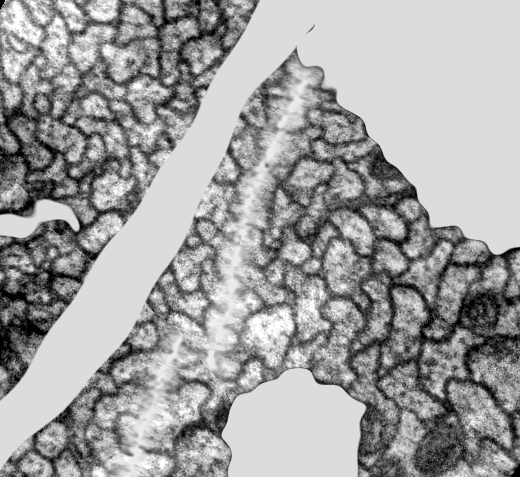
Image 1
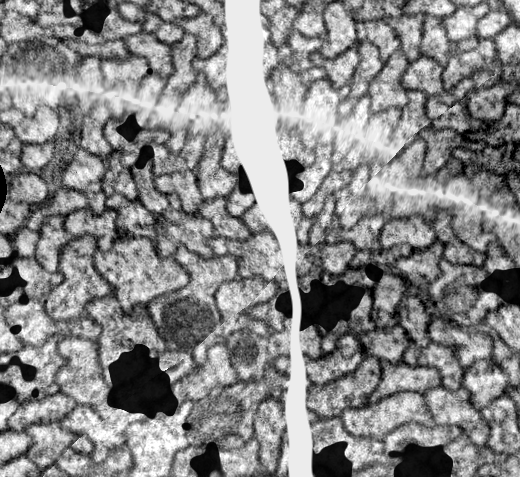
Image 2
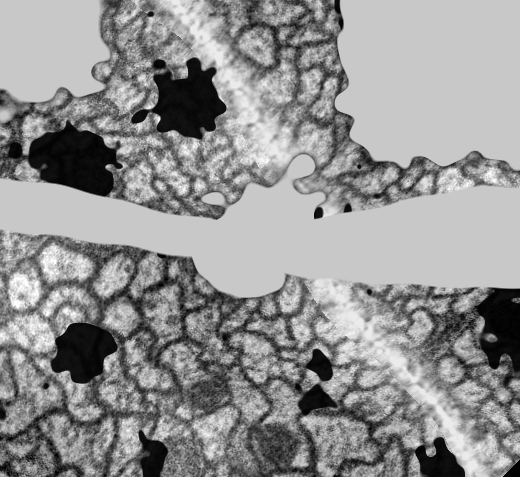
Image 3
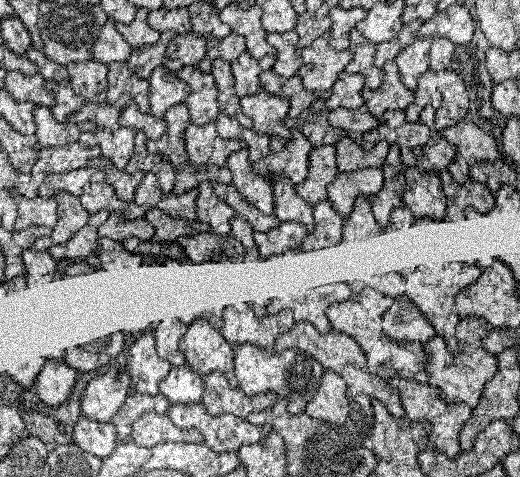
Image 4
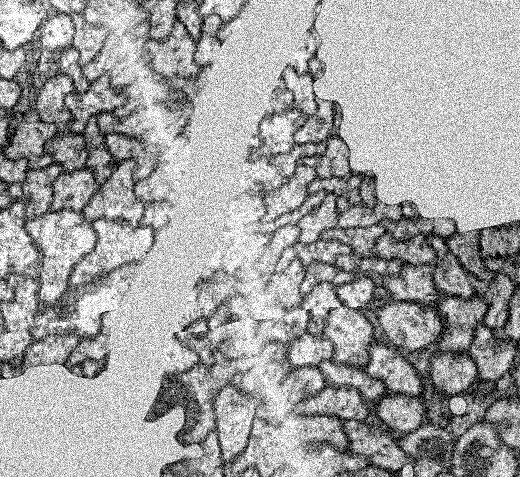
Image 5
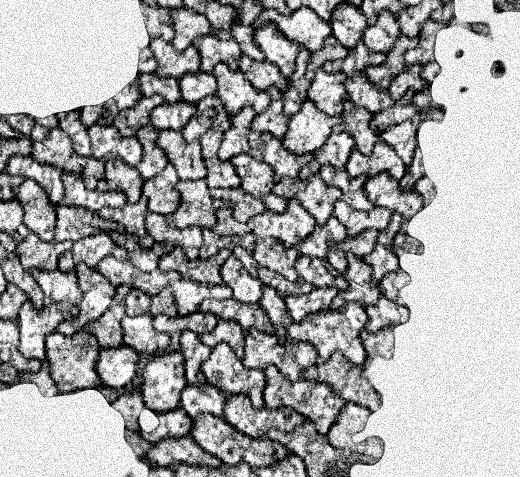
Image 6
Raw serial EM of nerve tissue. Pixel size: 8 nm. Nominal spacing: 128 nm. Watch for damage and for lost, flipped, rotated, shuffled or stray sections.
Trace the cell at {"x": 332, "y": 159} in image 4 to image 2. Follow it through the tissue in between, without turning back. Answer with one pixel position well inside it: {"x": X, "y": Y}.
{"x": 215, "y": 182}

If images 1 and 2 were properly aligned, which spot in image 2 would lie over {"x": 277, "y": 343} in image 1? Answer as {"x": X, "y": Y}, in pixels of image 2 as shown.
{"x": 272, "y": 265}

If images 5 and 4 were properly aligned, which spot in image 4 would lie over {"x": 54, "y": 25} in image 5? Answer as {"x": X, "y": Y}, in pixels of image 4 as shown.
{"x": 462, "y": 22}

